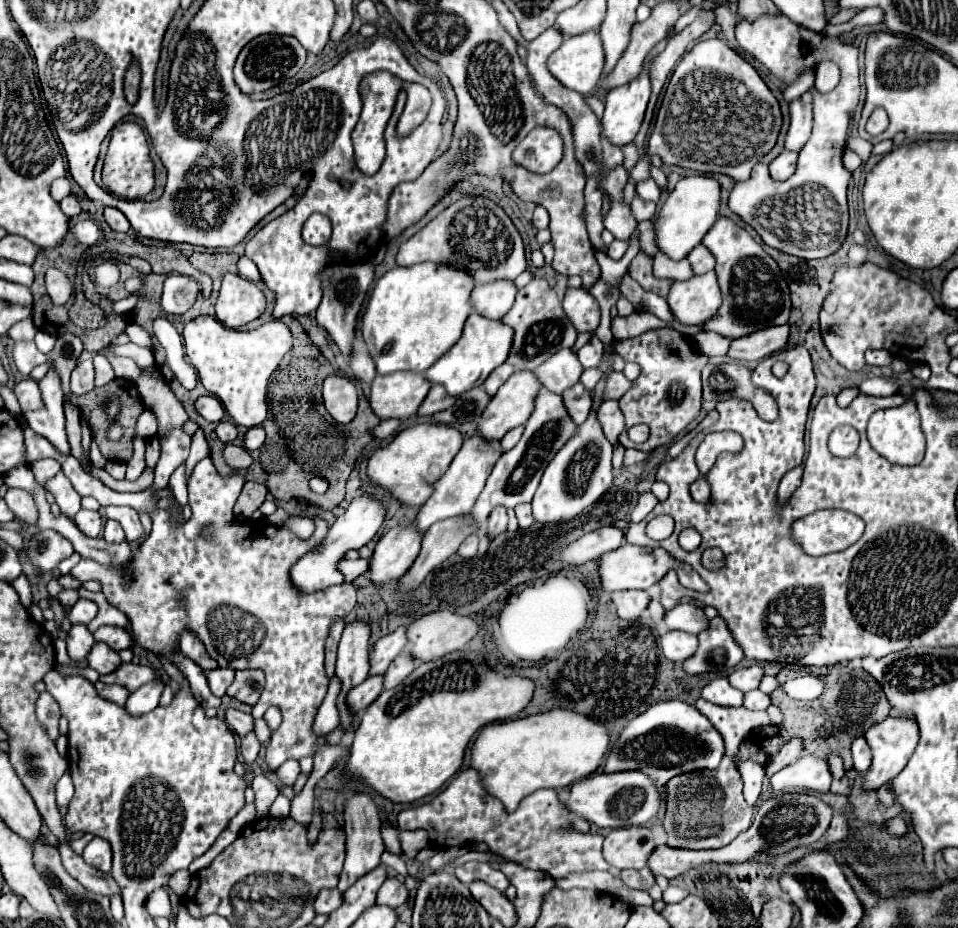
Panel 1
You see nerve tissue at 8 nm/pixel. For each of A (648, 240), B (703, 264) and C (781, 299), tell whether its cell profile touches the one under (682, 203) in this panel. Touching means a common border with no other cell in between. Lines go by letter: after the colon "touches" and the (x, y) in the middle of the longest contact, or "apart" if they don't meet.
A: touches (654, 237)
B: touches (692, 249)
C: touches (708, 230)

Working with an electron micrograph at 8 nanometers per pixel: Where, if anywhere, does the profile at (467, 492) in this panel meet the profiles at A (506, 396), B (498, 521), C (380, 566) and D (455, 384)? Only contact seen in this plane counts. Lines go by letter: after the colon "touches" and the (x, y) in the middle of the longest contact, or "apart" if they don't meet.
A: touches (486, 439)
B: apart
C: touches (416, 528)
D: apart

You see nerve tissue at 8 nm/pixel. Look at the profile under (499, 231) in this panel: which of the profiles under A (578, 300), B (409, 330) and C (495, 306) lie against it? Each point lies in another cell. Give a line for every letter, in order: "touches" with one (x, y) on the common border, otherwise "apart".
A: apart
B: touches (441, 263)
C: touches (495, 281)

